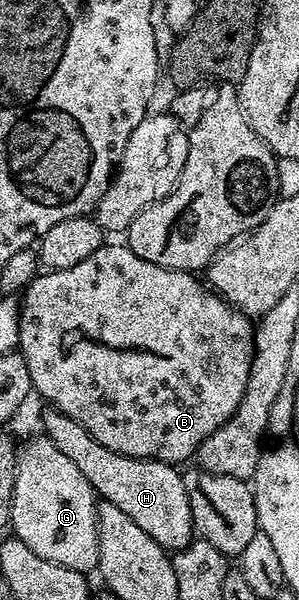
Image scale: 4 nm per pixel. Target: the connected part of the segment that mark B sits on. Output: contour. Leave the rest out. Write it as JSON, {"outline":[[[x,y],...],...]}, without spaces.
{"outline":[[[106,242],[102,248],[95,250],[95,254],[88,255],[83,258],[83,262],[78,262],[67,270],[45,270],[36,275],[23,289],[20,297],[19,322],[19,351],[27,362],[33,392],[49,400],[45,402],[67,414],[69,418],[75,418],[75,422],[79,422],[79,426],[83,426],[83,430],[87,430],[87,434],[91,434],[97,442],[103,442],[103,446],[121,452],[124,456],[136,460],[161,460],[164,464],[174,466],[180,465],[180,460],[185,460],[188,456],[189,459],[196,457],[197,447],[235,414],[245,393],[255,351],[254,321],[227,303],[222,296],[218,296],[212,287],[204,283],[201,285],[197,279],[194,273],[155,266],[155,262],[139,258],[139,254],[132,252],[125,242]]]}

